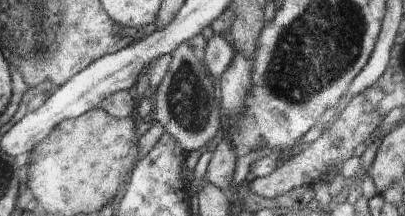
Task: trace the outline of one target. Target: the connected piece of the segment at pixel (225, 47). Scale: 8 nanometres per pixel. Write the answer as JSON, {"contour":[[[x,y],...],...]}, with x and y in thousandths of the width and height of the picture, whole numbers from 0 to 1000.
{"contour":[[[558,157],[523,162],[509,190],[501,296],[528,361],[543,361],[568,310],[580,227]]]}

